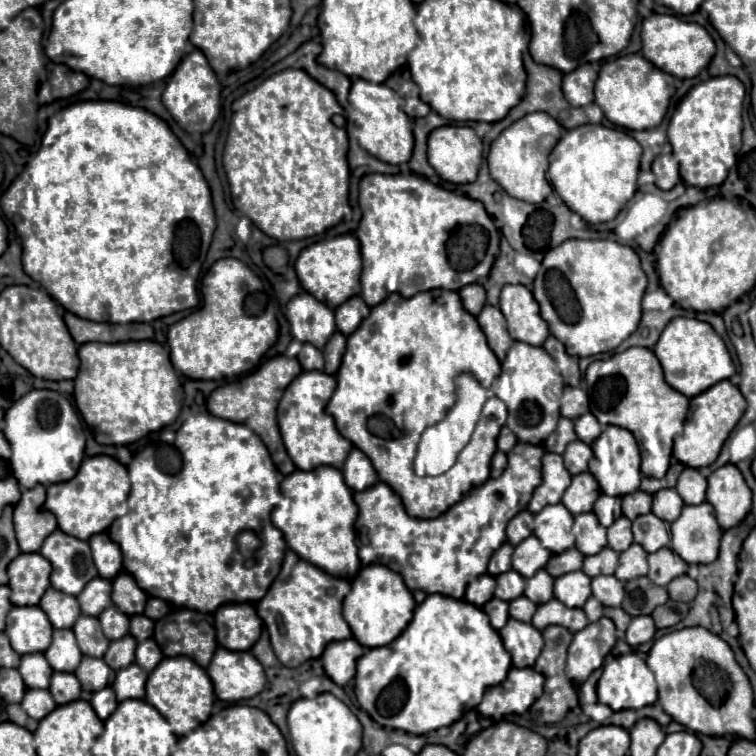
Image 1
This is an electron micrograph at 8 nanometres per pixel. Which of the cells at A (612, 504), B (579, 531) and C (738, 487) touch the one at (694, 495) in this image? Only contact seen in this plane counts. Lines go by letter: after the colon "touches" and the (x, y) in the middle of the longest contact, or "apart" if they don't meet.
A: apart
B: apart
C: touches (706, 487)

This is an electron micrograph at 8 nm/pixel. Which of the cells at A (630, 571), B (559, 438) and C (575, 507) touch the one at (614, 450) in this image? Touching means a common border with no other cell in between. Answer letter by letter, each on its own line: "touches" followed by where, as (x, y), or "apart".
A: apart
B: apart
C: touches (596, 480)

